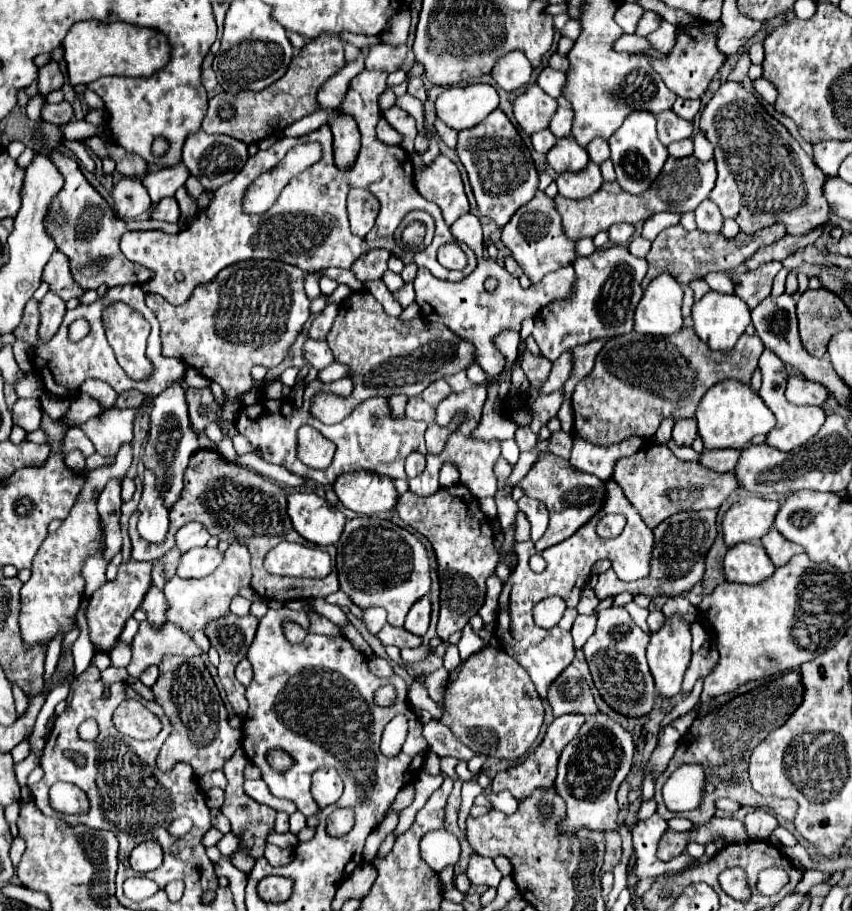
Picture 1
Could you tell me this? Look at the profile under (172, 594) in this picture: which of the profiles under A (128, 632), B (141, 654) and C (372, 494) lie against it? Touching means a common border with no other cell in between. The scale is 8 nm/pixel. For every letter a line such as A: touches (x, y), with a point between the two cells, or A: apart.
A: apart
B: touches (179, 627)
C: apart

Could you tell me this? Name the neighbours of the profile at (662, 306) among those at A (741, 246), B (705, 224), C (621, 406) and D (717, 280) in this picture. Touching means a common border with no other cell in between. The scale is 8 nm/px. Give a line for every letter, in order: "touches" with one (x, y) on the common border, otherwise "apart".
A: touches (661, 274)
B: apart
C: touches (658, 335)
D: apart

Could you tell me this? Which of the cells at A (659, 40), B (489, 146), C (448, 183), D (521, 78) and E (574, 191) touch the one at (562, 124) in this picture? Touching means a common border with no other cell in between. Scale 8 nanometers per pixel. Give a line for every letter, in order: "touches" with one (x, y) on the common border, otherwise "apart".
A: apart
B: apart
C: apart
D: apart
E: apart

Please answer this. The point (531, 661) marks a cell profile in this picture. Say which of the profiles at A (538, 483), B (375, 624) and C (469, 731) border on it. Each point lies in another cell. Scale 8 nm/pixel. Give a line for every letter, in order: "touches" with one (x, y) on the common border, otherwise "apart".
A: touches (568, 537)
B: apart
C: touches (524, 670)

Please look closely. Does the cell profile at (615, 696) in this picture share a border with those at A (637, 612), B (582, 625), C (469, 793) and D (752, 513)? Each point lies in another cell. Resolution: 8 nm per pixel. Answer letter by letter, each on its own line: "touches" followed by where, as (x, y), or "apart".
A: touches (634, 621)
B: touches (593, 632)
C: apart
D: apart

